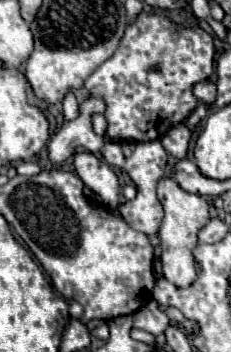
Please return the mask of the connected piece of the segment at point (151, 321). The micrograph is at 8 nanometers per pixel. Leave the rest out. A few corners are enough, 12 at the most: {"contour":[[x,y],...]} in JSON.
{"contour":[[151,300],[134,312],[134,326],[158,336],[168,318]]}

